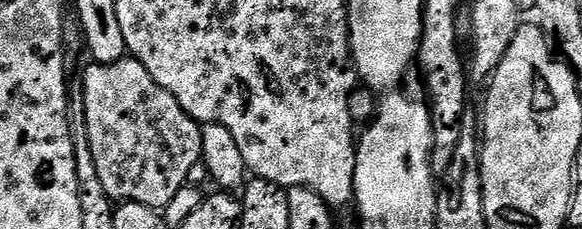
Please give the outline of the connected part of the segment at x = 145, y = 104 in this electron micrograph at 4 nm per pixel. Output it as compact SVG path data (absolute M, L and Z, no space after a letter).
M128 54L117 62L108 64L88 63L83 72L83 105L85 106L85 122L89 134L89 146L93 150L93 166L97 166L97 175L101 178L101 186L105 186L105 194L112 202L126 202L149 206L156 210L165 210L182 188L188 187L191 171L200 163L201 134L199 121L190 114L157 82L153 82L153 74L141 66L134 56Z

